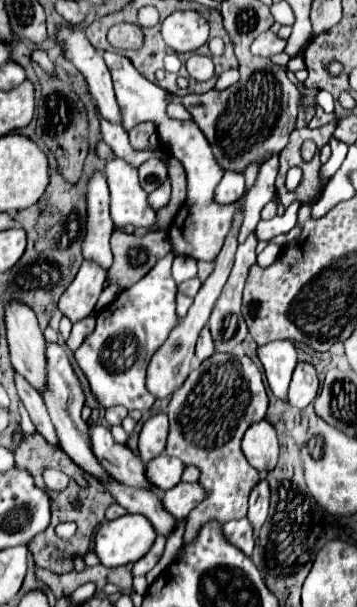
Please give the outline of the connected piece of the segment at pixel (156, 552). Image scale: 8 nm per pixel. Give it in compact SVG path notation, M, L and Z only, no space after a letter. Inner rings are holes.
M158 535L156 541L154 541L154 545L150 547L150 551L148 551L142 559L138 559L138 561L134 563L134 577L136 577L136 575L146 575L146 573L156 565L156 561L162 557L164 543L166 543L164 535Z

